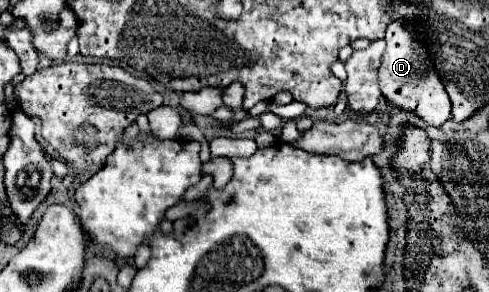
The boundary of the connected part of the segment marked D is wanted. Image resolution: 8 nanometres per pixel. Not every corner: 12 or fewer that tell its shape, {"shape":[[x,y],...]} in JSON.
{"shape":[[387,26],[381,92],[427,126],[451,102],[411,26]]}

